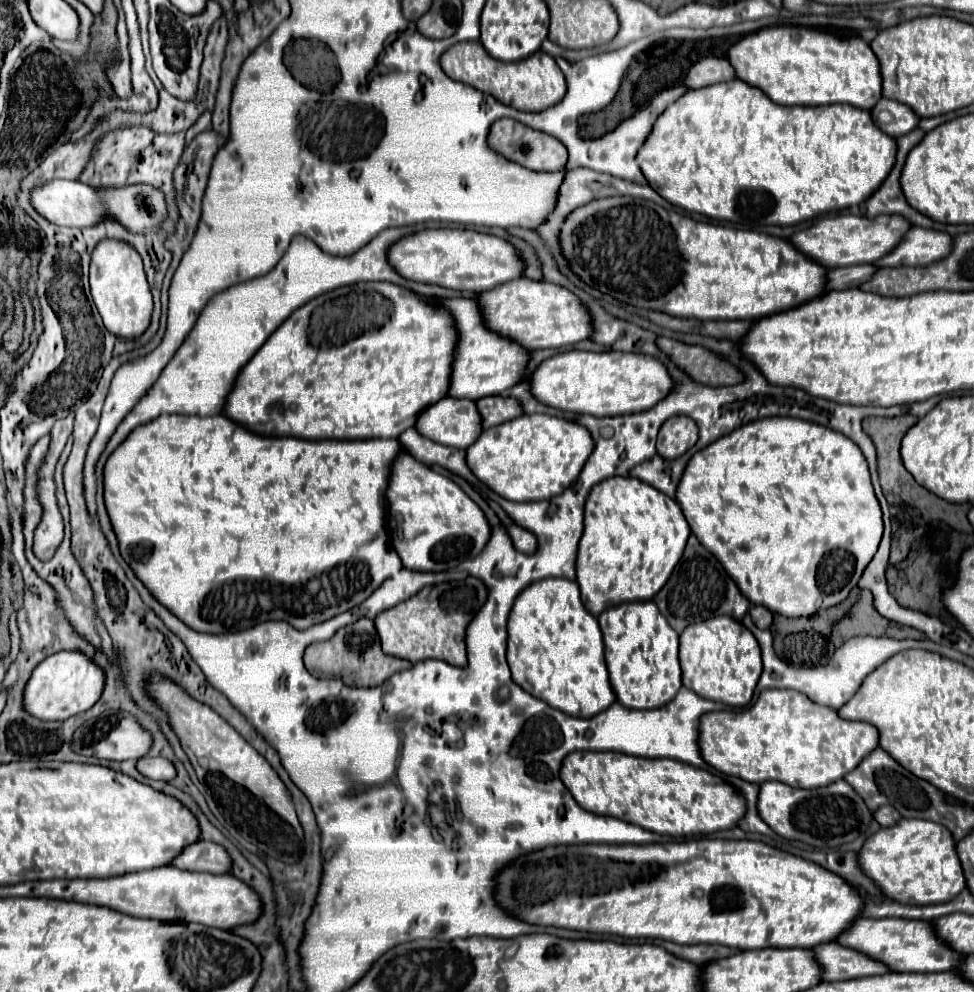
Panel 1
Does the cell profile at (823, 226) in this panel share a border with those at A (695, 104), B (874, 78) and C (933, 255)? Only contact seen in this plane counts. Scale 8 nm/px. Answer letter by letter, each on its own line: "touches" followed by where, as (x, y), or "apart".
A: touches (829, 214)
B: apart
C: touches (895, 247)

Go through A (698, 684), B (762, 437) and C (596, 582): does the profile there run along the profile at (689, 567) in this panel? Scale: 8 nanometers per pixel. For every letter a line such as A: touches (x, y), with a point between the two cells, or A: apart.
A: touches (712, 617)
B: touches (722, 566)
C: touches (674, 567)

